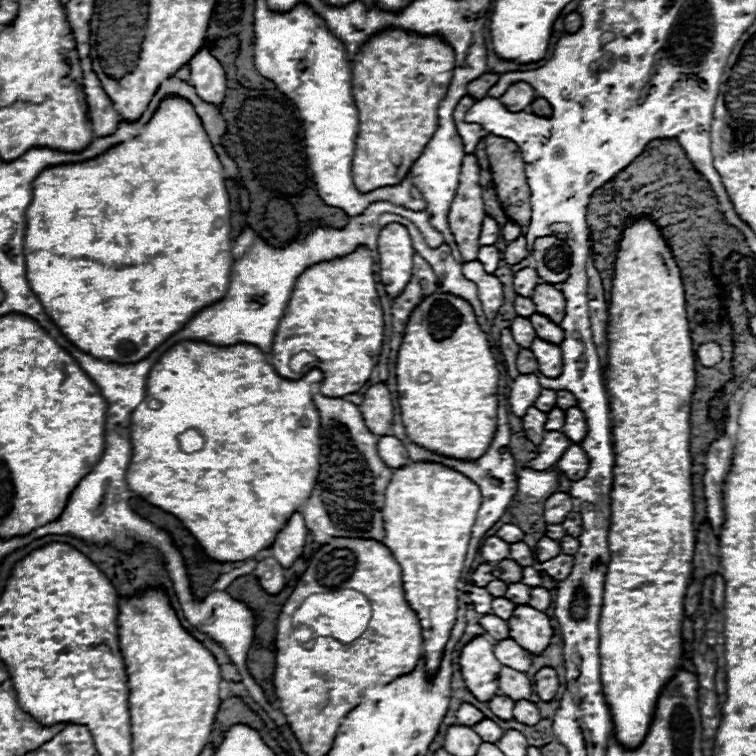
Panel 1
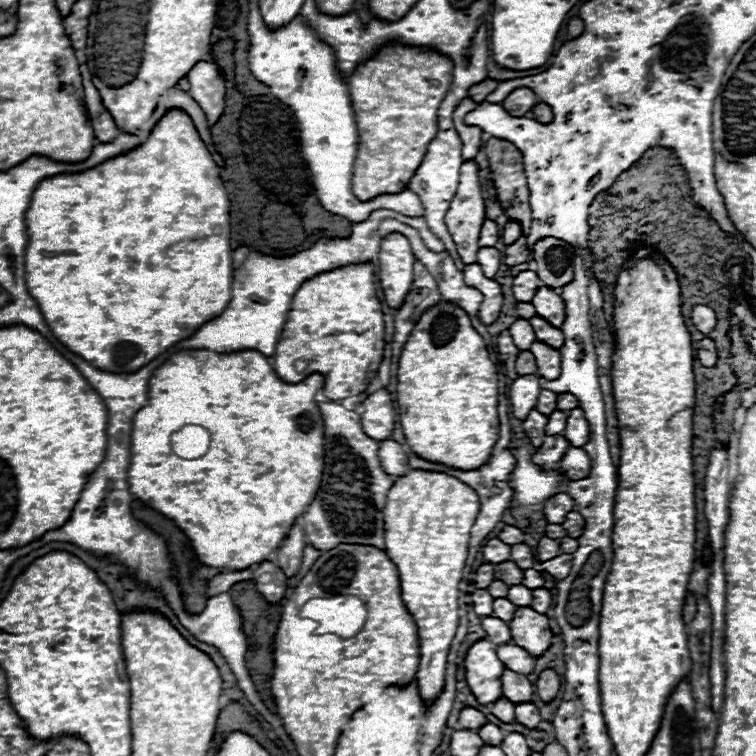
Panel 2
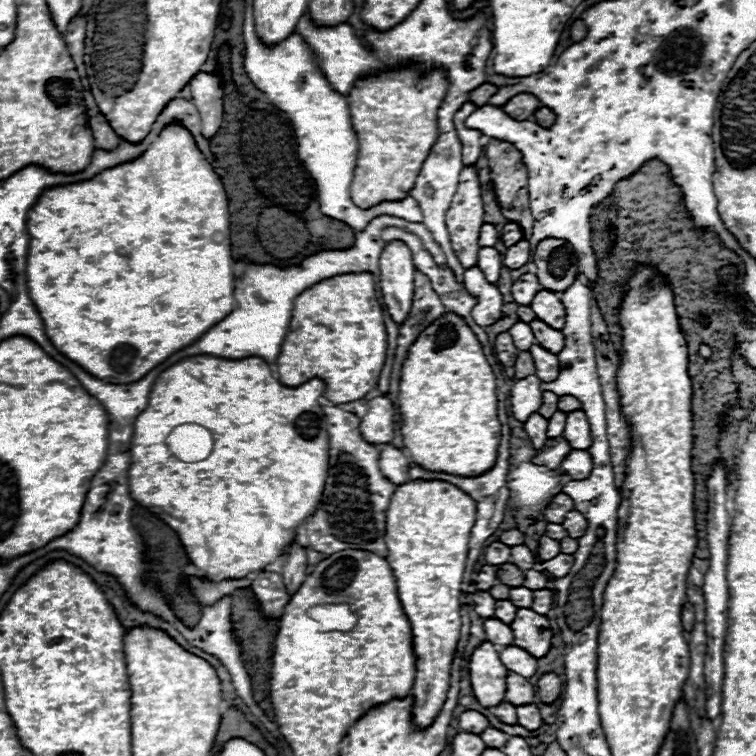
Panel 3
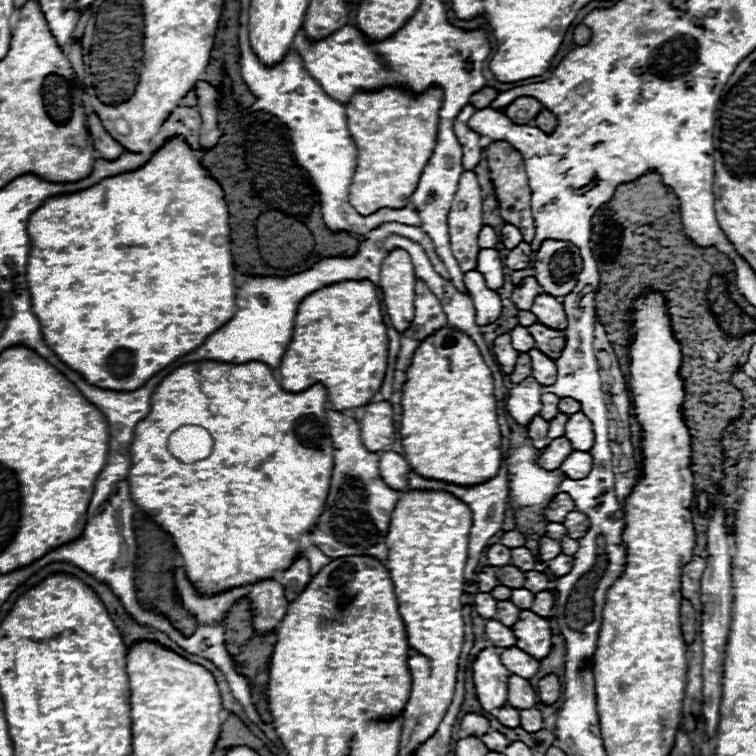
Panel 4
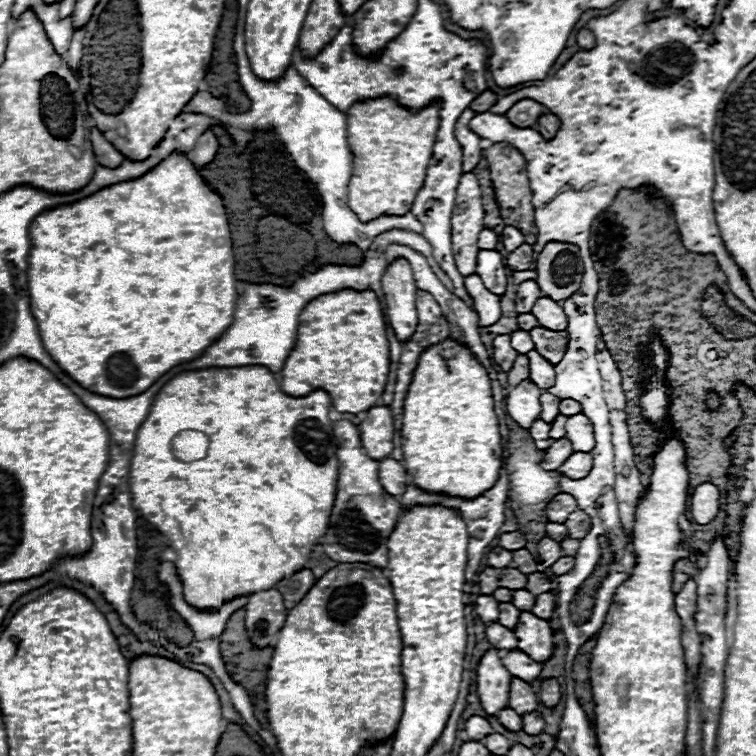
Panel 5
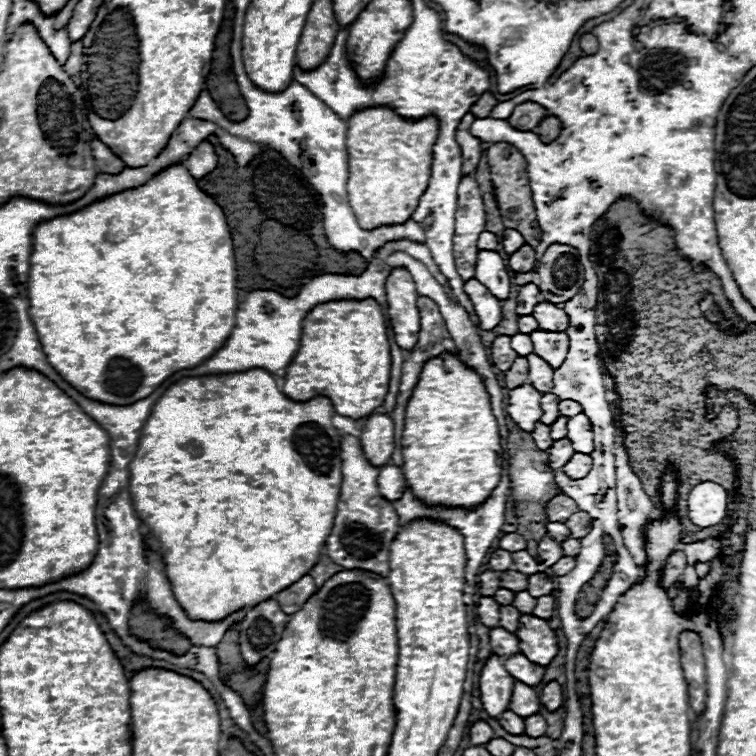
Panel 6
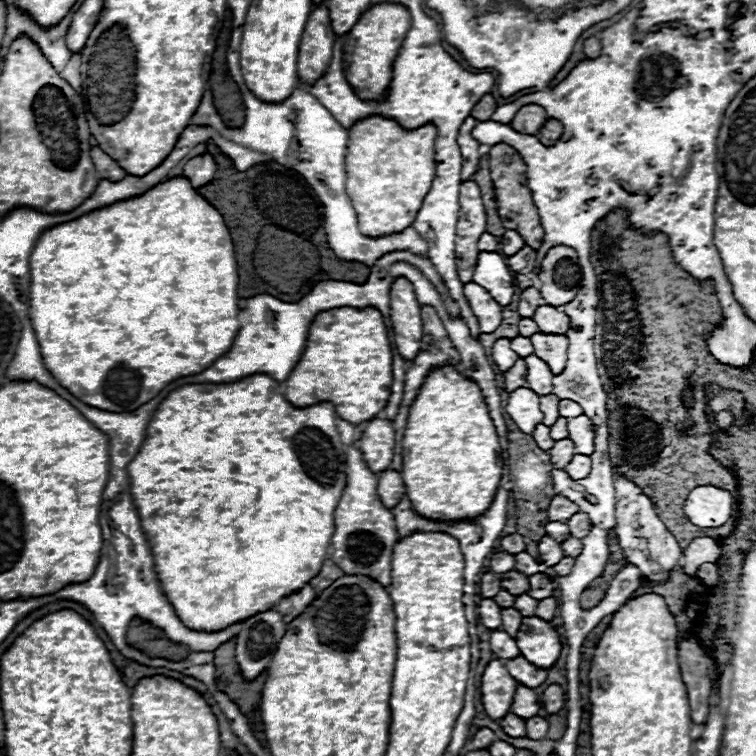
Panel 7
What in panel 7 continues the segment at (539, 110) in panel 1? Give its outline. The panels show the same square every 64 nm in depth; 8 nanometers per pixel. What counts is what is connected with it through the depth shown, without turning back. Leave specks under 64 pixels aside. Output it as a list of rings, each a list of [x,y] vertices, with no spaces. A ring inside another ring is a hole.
[[[552,118],[542,126],[542,130],[536,132],[536,138],[546,146],[552,146],[560,136],[562,136],[562,124]]]

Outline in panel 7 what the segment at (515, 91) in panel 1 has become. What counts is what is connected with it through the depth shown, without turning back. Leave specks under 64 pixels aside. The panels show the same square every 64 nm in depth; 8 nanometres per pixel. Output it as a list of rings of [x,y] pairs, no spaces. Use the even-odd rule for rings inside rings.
[[[528,104],[516,112],[510,126],[522,134],[536,134],[546,124],[546,120],[548,120],[548,114],[544,112],[544,108],[536,104]]]

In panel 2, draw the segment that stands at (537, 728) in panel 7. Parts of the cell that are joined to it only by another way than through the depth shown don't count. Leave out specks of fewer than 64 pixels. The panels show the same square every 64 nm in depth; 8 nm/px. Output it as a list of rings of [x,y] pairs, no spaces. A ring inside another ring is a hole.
[[[524,702],[524,704],[516,704],[516,722],[524,724],[528,728],[536,728],[540,724],[540,712],[534,704]]]

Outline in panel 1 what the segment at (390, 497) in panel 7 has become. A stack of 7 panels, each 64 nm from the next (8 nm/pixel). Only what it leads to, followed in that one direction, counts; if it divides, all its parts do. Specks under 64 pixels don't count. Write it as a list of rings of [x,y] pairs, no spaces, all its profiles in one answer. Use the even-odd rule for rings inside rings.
[[[382,436],[378,450],[380,450],[380,458],[384,458],[386,466],[402,468],[402,466],[410,464],[410,458],[408,458],[404,444],[394,436]]]

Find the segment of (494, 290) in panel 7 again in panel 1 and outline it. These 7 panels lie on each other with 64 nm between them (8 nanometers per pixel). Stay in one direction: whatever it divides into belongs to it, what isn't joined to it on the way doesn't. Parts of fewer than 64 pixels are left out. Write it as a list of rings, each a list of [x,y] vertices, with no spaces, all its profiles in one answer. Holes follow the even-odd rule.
[[[482,246],[480,254],[478,254],[478,262],[482,262],[484,270],[488,274],[494,274],[500,262],[500,250],[496,246]]]

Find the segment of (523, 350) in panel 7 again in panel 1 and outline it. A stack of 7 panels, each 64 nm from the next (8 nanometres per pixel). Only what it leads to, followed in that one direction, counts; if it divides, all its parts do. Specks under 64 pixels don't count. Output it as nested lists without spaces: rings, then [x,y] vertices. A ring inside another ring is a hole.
[[[516,318],[514,322],[512,322],[512,326],[510,326],[510,332],[512,332],[512,338],[514,338],[514,342],[520,346],[520,348],[530,348],[530,344],[534,342],[534,338],[536,338],[536,330],[534,328],[530,328],[532,324],[530,324],[530,320],[528,318]]]

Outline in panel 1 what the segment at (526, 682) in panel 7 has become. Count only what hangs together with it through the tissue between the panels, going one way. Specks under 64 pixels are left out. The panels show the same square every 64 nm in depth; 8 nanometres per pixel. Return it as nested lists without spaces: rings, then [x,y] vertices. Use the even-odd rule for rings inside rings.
[[[506,638],[504,642],[496,642],[494,644],[494,654],[504,666],[514,668],[518,672],[526,672],[532,666],[532,654],[528,650],[524,650],[522,646],[518,646],[510,638]]]

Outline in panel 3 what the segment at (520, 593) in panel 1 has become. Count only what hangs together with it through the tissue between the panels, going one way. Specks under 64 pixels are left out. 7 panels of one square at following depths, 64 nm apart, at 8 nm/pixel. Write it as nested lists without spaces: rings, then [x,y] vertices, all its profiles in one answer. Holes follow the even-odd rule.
[[[518,586],[518,588],[510,588],[510,602],[518,608],[530,608],[532,606],[532,600],[534,600],[534,592],[524,588],[524,586]]]

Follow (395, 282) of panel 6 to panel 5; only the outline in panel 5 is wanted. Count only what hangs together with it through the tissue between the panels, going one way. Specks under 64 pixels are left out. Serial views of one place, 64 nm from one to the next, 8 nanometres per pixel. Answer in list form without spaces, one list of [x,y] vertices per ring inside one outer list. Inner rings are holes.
[[[404,258],[388,264],[382,276],[382,290],[386,296],[386,316],[396,338],[404,344],[408,342],[418,326],[416,314],[416,282],[412,268]]]

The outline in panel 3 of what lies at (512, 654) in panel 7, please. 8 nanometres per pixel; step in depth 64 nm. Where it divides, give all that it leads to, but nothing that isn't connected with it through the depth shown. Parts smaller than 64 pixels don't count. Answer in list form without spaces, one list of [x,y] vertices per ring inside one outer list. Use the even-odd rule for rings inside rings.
[[[490,618],[484,622],[484,632],[488,636],[488,642],[492,644],[498,644],[498,646],[510,646],[514,642],[514,636],[512,636],[512,630],[508,624],[496,620],[496,618]]]

